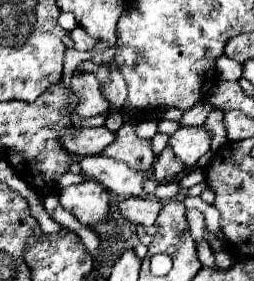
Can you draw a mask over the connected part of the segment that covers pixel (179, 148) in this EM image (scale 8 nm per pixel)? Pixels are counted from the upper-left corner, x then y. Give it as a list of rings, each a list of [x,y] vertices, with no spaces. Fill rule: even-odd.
[[[180,127],[170,135],[168,147],[190,169],[210,149],[210,133],[204,127]]]

